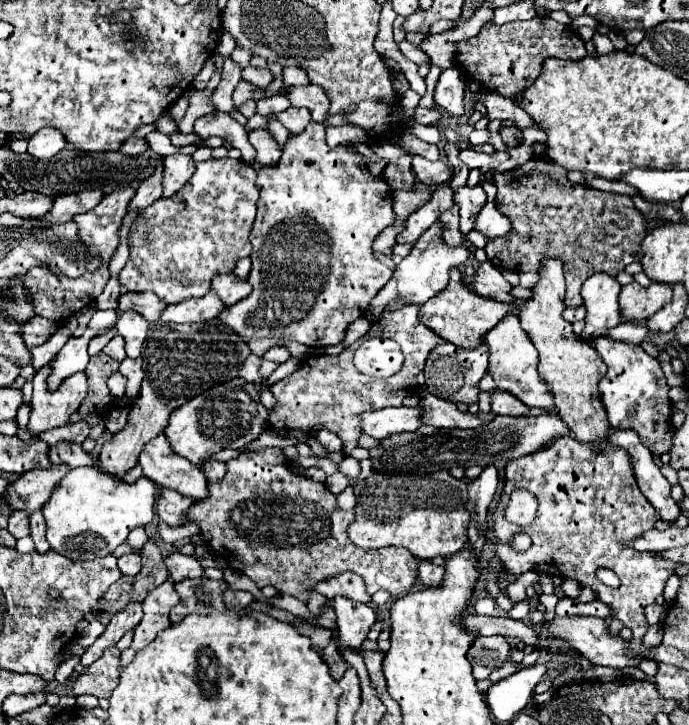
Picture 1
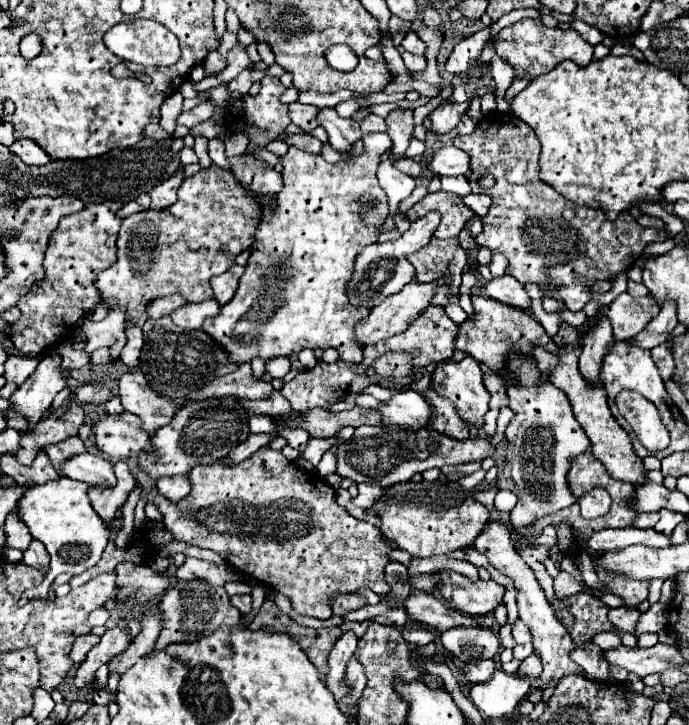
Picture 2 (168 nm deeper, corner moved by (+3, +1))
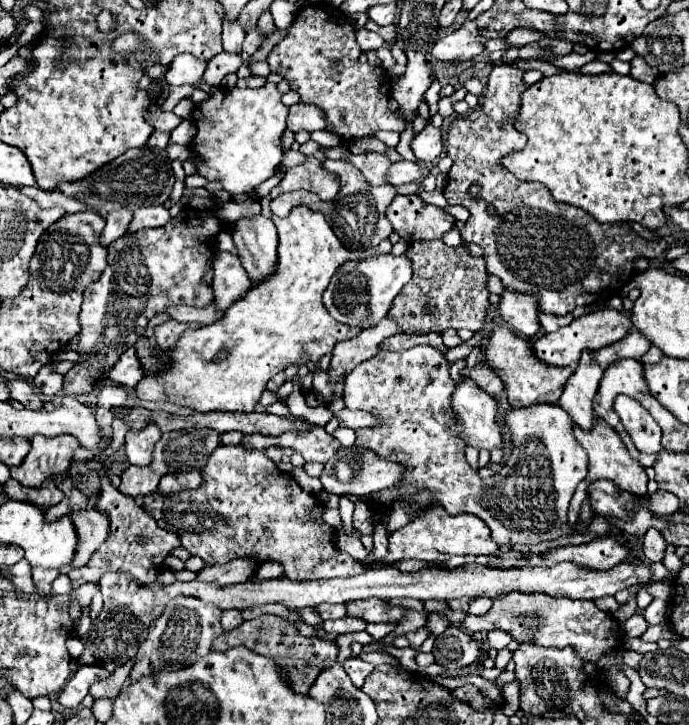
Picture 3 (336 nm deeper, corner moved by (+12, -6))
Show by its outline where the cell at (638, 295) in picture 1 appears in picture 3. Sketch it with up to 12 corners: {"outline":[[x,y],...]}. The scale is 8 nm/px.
{"outline":[[602,309],[540,337],[548,365],[572,365],[582,349],[612,345],[632,329],[630,311]]}

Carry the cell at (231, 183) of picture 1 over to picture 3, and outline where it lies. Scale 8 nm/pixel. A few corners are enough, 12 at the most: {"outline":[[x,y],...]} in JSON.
{"outline":[[216,209],[108,245],[84,289],[80,357],[90,393],[168,305],[208,307]]}

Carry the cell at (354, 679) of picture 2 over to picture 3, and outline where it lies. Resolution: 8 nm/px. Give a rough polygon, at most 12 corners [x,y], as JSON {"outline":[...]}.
{"outline":[[360,657],[344,661],[348,677],[356,687],[372,673],[370,663]]}

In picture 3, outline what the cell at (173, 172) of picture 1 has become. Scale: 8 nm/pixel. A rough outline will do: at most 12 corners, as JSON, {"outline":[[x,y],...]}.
{"outline":[[164,205],[140,207],[128,231],[162,227],[170,221]]}

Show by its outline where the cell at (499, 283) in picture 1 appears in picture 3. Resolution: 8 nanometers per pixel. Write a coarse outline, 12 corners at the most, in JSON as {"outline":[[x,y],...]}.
{"outline":[[518,291],[500,295],[502,319],[524,337],[538,331],[538,301]]}

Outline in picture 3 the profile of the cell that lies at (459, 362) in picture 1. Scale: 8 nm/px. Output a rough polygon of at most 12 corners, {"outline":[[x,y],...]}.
{"outline":[[468,377],[454,385],[450,407],[468,445],[502,447],[498,403]]}

